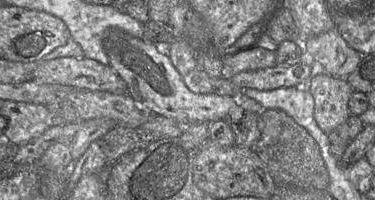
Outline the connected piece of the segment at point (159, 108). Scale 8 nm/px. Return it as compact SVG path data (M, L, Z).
M111 29L105 34L103 47L108 56L108 65L126 82L127 93L153 113L182 122L211 123L226 119L229 111L237 106L258 115L266 110L243 92L234 97L192 92L184 83L162 45L131 36L120 29Z

